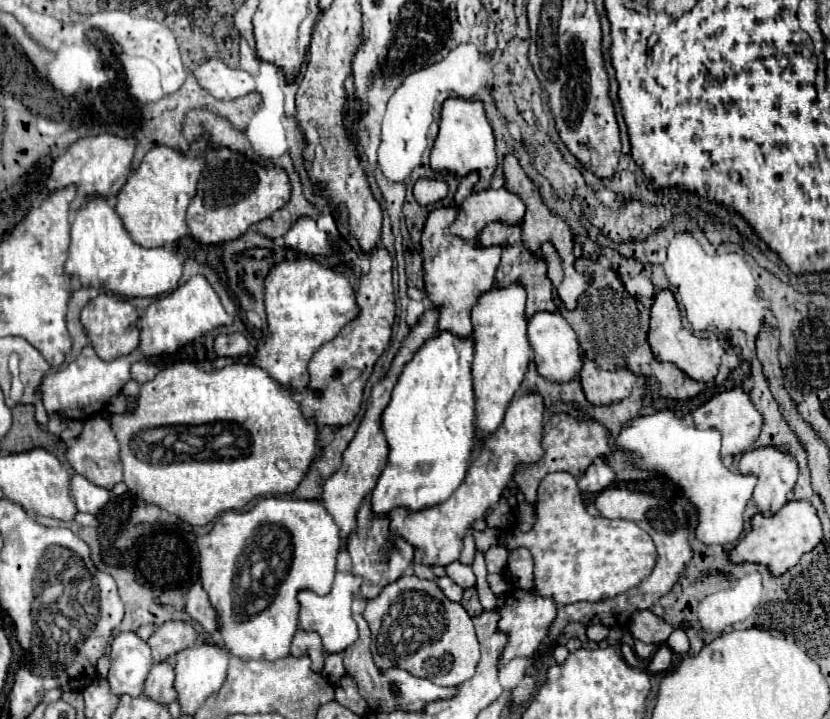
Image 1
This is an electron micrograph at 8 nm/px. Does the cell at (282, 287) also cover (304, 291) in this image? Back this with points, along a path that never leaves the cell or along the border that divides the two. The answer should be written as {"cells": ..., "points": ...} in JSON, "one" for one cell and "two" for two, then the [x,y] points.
{"cells":"one","points":[[293,288]]}

